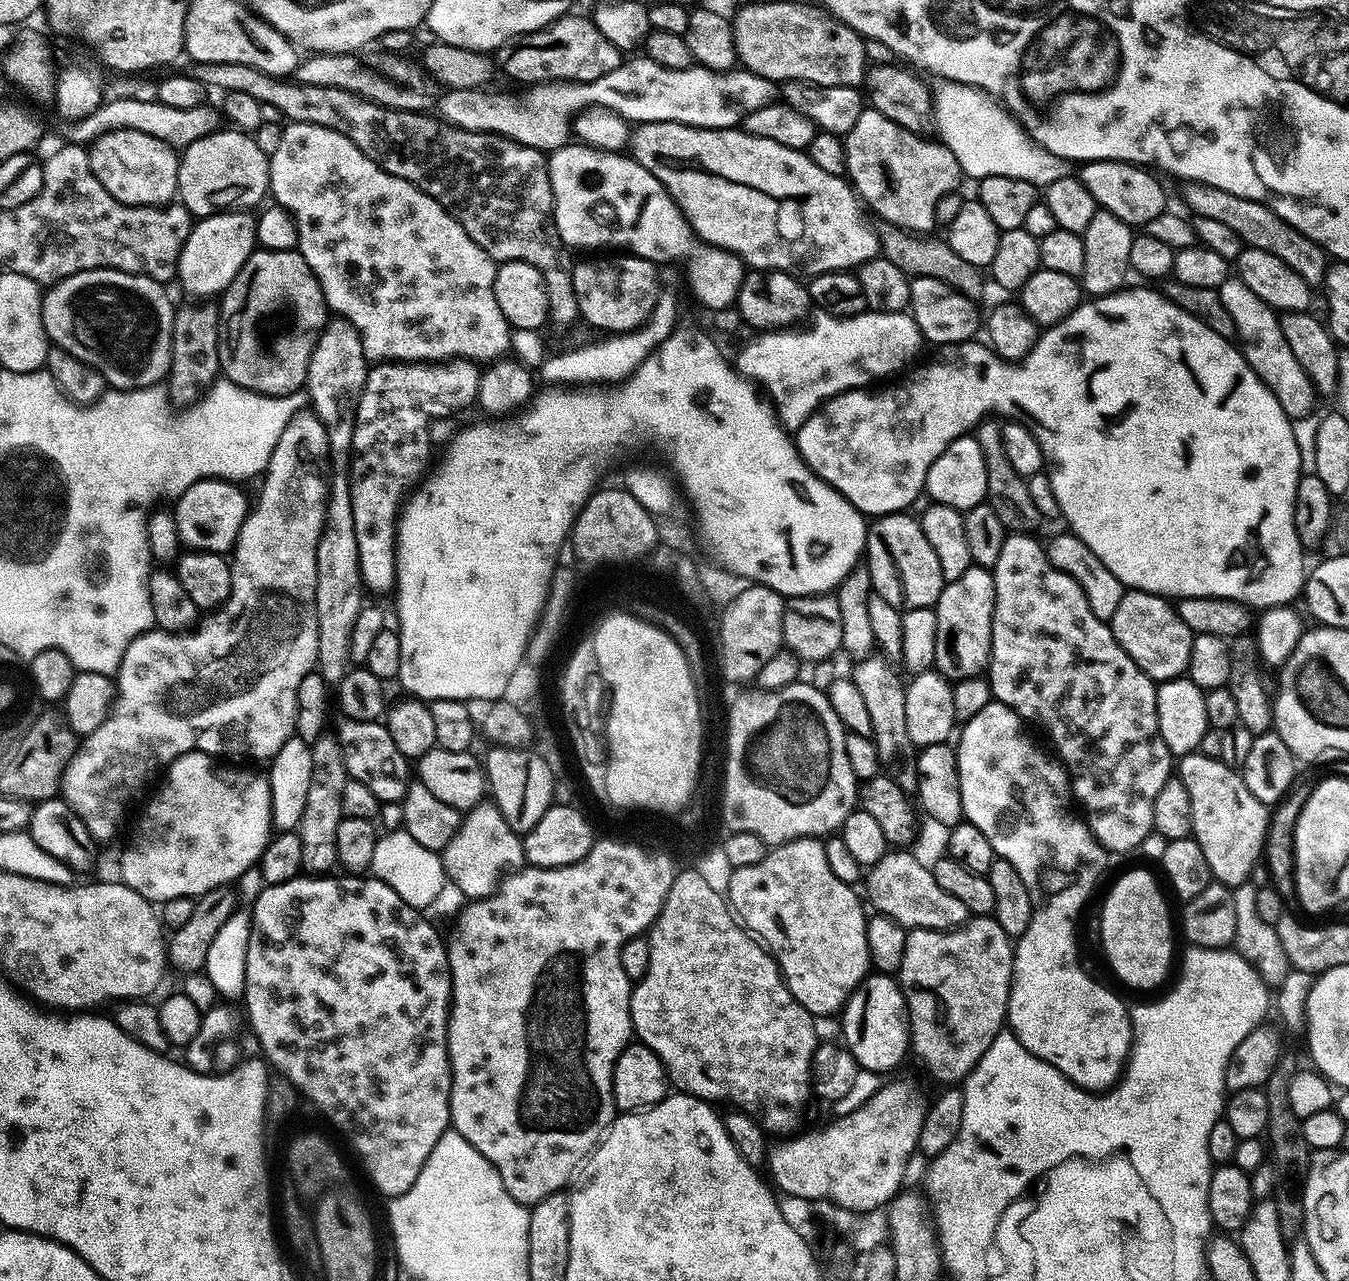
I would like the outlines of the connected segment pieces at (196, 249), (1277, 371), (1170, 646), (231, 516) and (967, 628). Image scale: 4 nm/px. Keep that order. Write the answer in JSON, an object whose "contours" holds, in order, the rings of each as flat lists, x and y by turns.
{"contours":[[[239,211,221,212,199,219,187,236,177,260,177,281,190,296,204,298,221,295,237,276,256,248,255,225,241,218]],[[1229,278,1218,291,1227,323,1236,331,1235,343,1246,358,1250,370,1254,370,1270,394,1278,398,1278,406,1282,406,1289,420,1295,422,1313,415,1317,411,1317,390,1310,382,1306,370,1302,370,1302,362,1294,358,1294,350,1290,350,1286,334,1282,334,1282,320,1276,309,1266,306,1266,302,1262,302,1262,298,1258,298,1258,294,1254,294,1254,290,1250,290,1250,286,1238,278]],[[1125,591,1122,602,1118,602,1118,610,1114,610,1110,627,1118,646,1122,646,1122,650,1126,650,1126,654,1130,654,1130,658,1134,658,1136,665,1150,679,1163,682,1175,680,1187,673,1190,646,1194,634,1190,630,1190,626,1186,626,1186,622,1182,622,1182,618,1178,618,1175,607,1165,597,1155,596,1153,592]],[[199,478,179,493,180,542,185,549,197,552,231,553,236,546,236,536,242,522,249,514,250,500,244,497,239,483,215,478]],[[973,566,962,574,962,578,954,578,945,583,938,602,934,605,938,618,938,634,936,635,935,667,945,674,980,674,987,669,988,660,992,657,992,623,994,622,994,578,987,568]]]}

